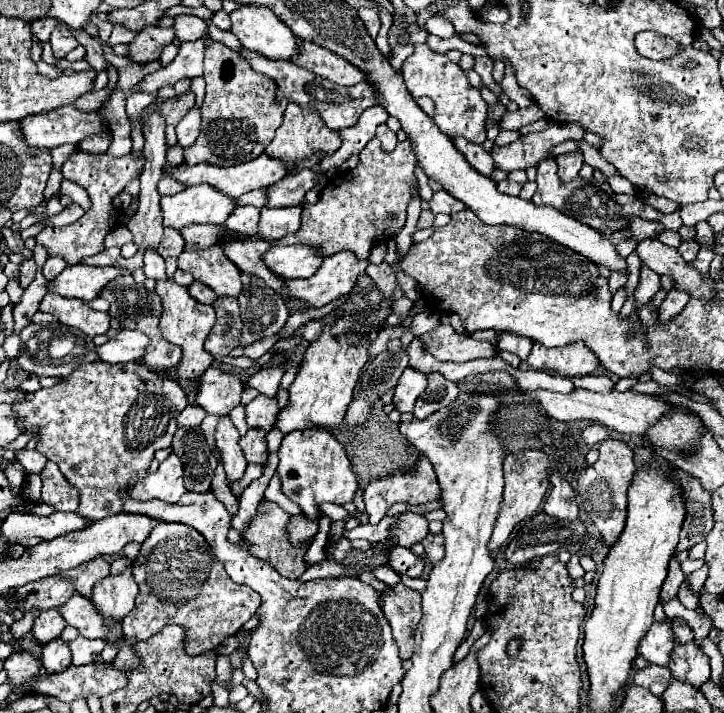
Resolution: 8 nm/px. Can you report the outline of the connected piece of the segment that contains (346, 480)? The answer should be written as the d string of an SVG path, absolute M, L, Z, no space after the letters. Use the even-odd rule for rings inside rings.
M294 430L284 436L282 446L278 450L278 476L282 480L282 492L302 508L308 520L316 520L320 516L322 502L348 504L356 492L356 476L344 452L344 446L328 432L328 430Z

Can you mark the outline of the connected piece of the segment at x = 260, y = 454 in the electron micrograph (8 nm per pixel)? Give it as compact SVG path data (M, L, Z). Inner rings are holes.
M248 430L246 436L240 438L240 448L246 456L248 462L256 462L256 464L264 464L266 462L266 432L264 430Z

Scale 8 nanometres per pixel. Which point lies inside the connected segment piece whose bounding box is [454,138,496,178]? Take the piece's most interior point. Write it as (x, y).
(481, 161)

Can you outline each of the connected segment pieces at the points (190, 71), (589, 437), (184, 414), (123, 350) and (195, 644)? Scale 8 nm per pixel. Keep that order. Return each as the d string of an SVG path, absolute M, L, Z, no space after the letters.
M184 42L180 46L178 56L164 66L158 72L152 72L150 76L144 78L142 90L156 92L160 86L166 84L176 84L180 78L196 78L202 76L202 52L204 52L204 42Z
M590 424L590 426L586 426L584 432L582 432L582 440L584 440L586 444L590 444L590 446L602 442L606 436L608 436L608 430L606 430L604 426L600 426L600 424Z
M186 406L180 414L178 414L178 426L188 426L188 428L194 428L198 426L206 416L206 410L202 410L200 406Z
M122 328L116 338L108 340L104 346L98 348L98 356L102 362L108 364L122 364L122 362L136 362L146 354L148 338L138 330Z
M160 522L154 534L150 534L140 548L134 562L134 580L138 582L140 592L134 610L122 620L126 644L114 658L118 670L136 668L138 656L134 654L132 644L150 640L168 624L186 628L186 652L196 656L214 650L226 636L236 634L260 606L258 592L232 582L222 562L218 562L210 546L206 546L202 534L186 524Z

